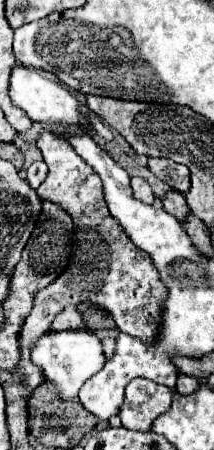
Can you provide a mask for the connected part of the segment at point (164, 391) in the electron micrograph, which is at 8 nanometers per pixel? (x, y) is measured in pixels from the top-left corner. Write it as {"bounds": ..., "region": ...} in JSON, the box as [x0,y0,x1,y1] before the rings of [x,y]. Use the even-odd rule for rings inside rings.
{"bounds":[121,378,171,430],"region":[[[135,378],[125,388],[121,422],[129,430],[151,430],[151,422],[171,406],[171,390],[145,378]]]}

